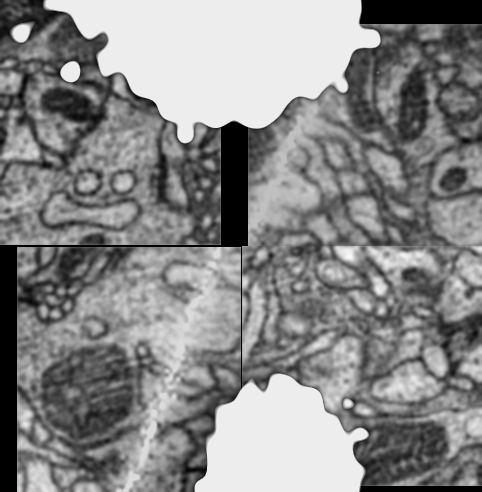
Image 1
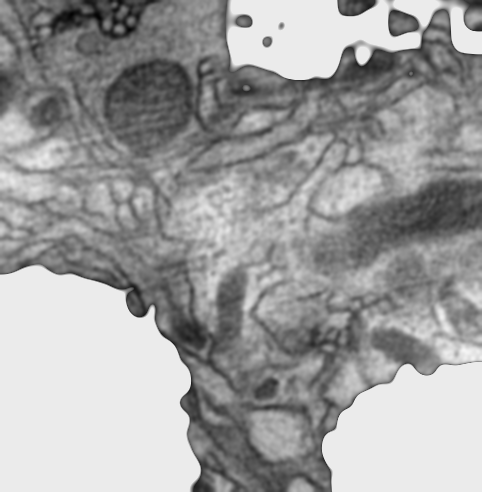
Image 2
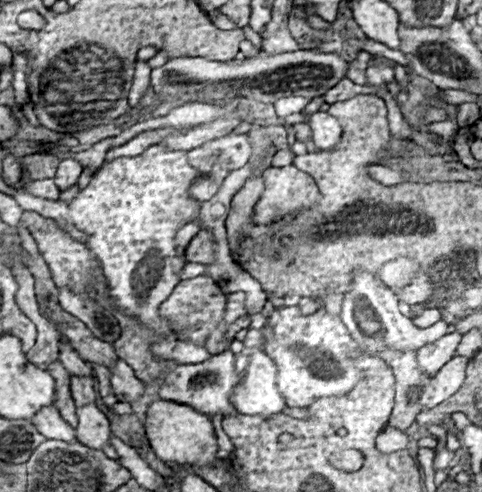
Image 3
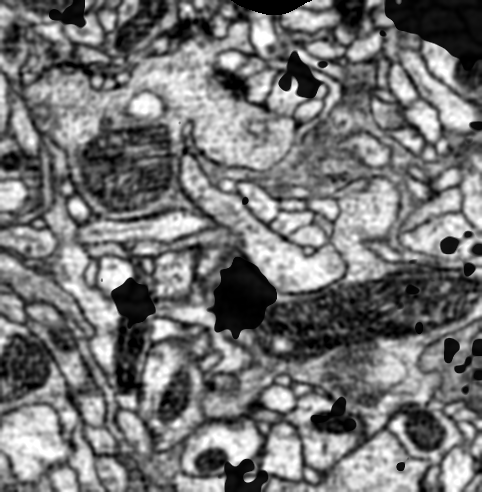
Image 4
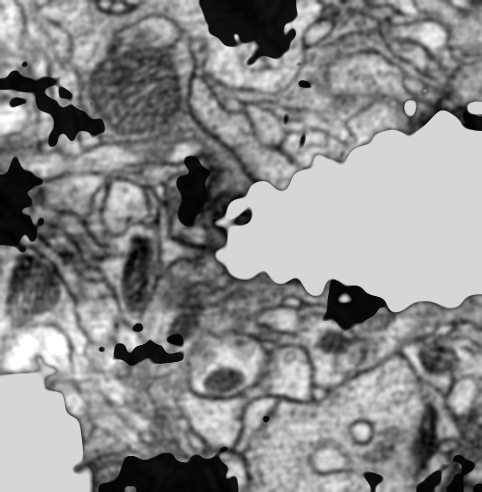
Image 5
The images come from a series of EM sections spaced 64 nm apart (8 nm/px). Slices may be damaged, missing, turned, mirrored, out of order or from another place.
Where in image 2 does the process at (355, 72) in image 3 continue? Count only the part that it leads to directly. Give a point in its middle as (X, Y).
(424, 68)

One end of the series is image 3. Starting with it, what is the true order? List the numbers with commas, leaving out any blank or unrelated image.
3, 2, 1, 4, 5

